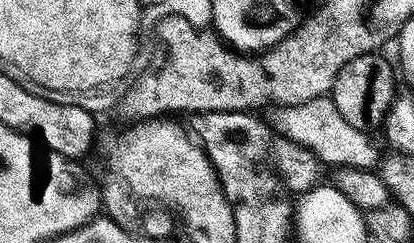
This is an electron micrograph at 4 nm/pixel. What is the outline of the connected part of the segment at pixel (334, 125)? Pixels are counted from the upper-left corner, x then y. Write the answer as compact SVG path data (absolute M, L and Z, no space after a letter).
M330 96L309 99L309 103L300 105L280 105L270 110L269 121L282 136L293 139L319 156L324 166L335 165L340 169L370 169L374 170L381 160L381 152L371 142L370 132L367 129L353 127L348 123L341 111L332 103Z

